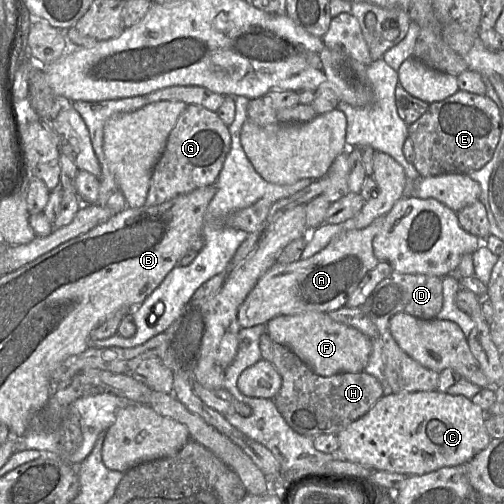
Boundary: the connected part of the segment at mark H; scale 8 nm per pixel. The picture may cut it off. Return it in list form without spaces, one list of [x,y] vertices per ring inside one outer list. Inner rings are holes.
[[[268,333],[260,337],[262,359],[272,363],[282,378],[282,385],[273,399],[289,426],[301,435],[314,438],[320,434],[337,434],[366,414],[383,396],[381,383],[372,375],[340,373],[329,377],[315,374],[286,346],[274,342]]]

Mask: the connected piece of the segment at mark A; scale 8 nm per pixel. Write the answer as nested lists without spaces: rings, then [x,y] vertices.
[[[384,216],[363,229],[347,229],[312,257],[291,264],[274,264],[258,280],[237,312],[241,328],[266,325],[274,317],[303,312],[333,312],[346,306],[348,299],[378,259],[372,242],[384,224]]]

